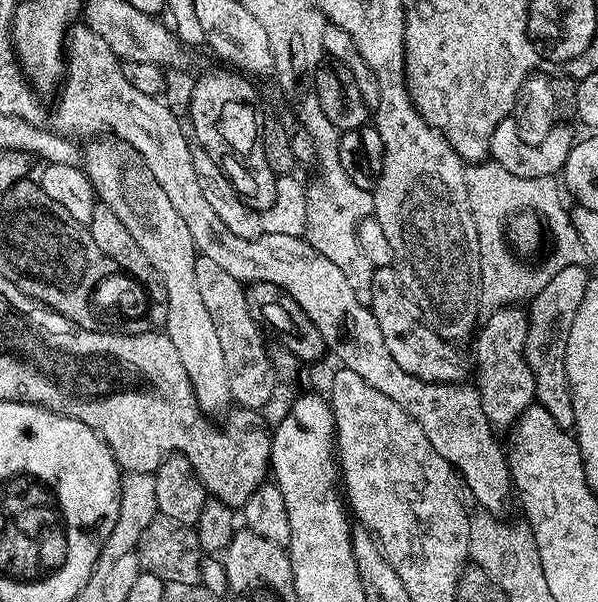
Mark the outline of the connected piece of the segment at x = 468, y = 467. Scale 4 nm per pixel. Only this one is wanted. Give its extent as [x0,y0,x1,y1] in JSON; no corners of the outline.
[53,26,512,516]

